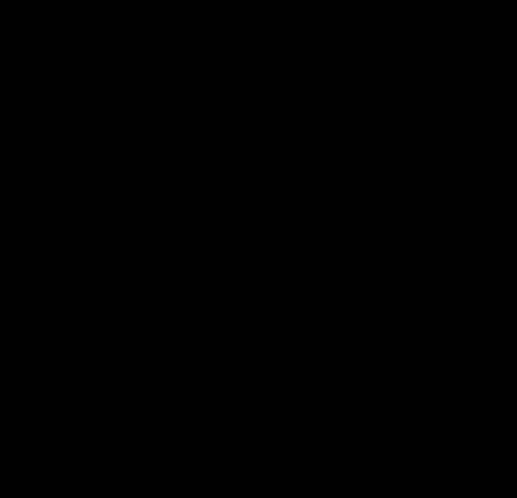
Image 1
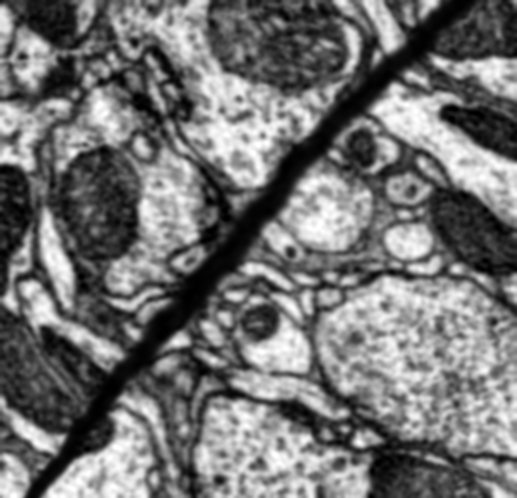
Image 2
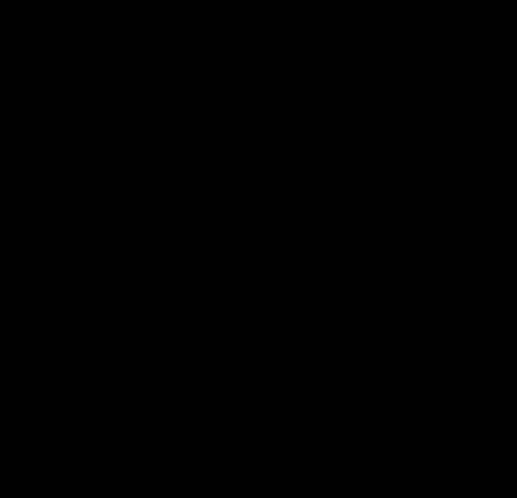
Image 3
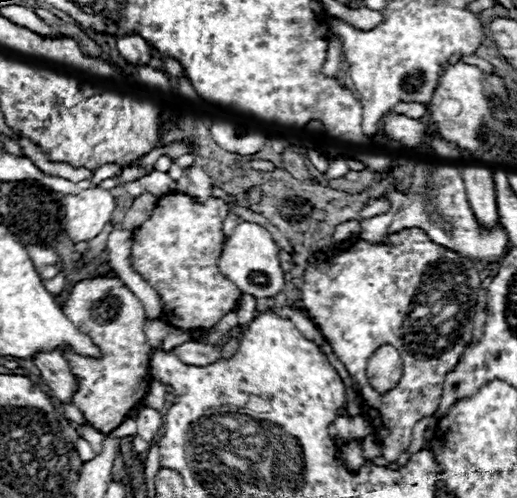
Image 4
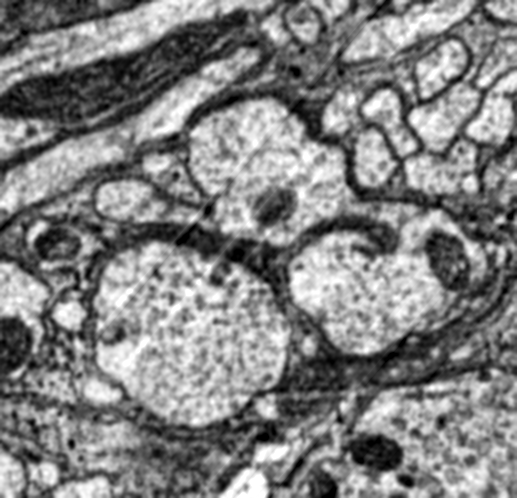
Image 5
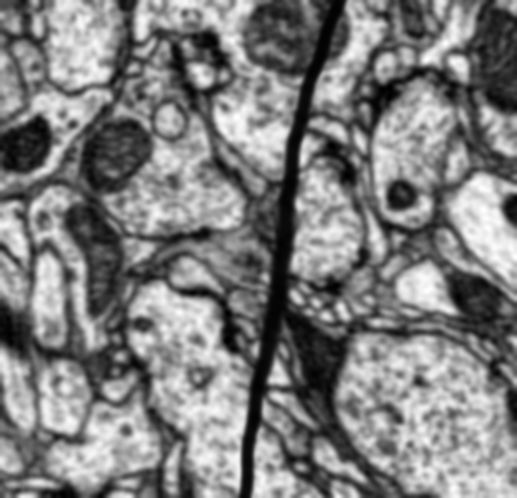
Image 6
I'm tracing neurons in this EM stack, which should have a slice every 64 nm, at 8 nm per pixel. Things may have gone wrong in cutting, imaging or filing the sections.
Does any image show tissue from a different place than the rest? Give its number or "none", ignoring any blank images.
5

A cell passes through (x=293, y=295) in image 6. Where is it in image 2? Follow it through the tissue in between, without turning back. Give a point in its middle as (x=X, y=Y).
(x=282, y=242)

